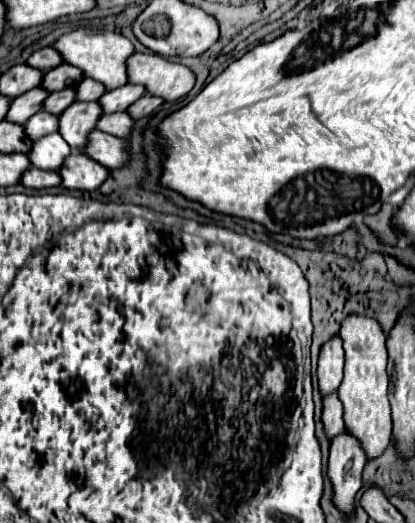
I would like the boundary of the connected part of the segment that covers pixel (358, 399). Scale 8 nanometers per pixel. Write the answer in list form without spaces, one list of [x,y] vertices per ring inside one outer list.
[[[351,313],[341,321],[339,335],[343,339],[345,349],[345,377],[339,385],[339,399],[345,407],[345,427],[351,435],[355,435],[367,457],[379,457],[389,439],[391,439],[391,405],[389,405],[389,375],[387,375],[387,349],[385,349],[385,333],[377,321],[371,317],[361,317]]]

